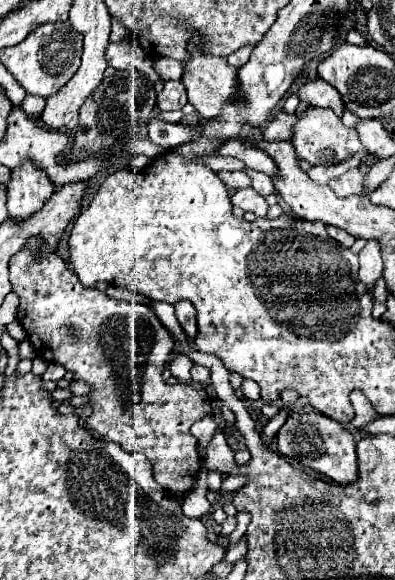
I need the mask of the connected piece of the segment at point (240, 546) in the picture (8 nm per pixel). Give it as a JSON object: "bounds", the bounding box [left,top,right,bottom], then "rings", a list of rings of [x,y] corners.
{"bounds":[225,536,247,564],"rings":[[[243,536],[243,538],[239,538],[237,542],[233,542],[233,544],[227,548],[225,560],[231,562],[231,564],[235,564],[237,560],[241,560],[241,558],[245,556],[245,552],[247,552],[247,538]]]}

